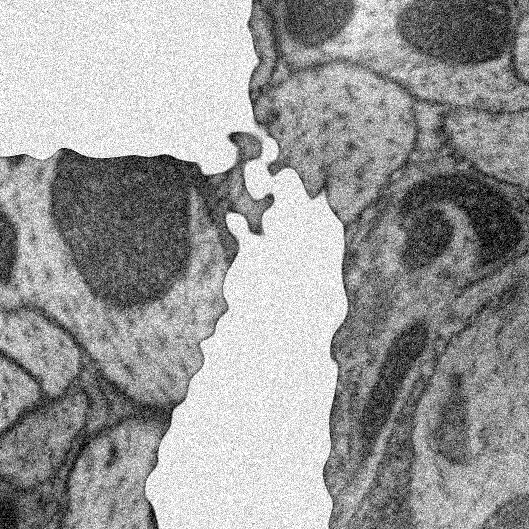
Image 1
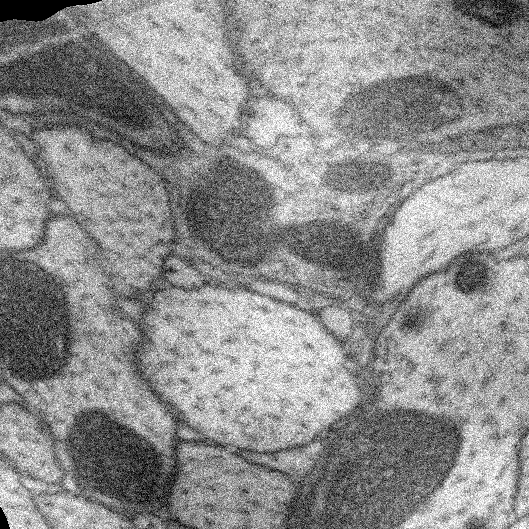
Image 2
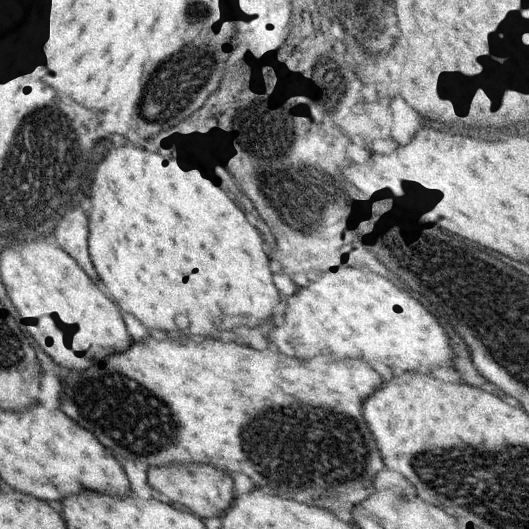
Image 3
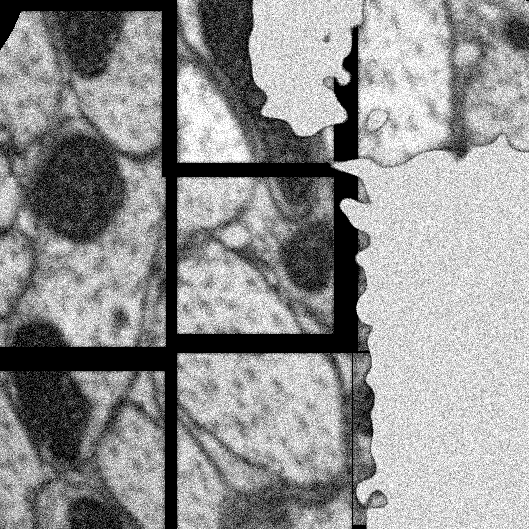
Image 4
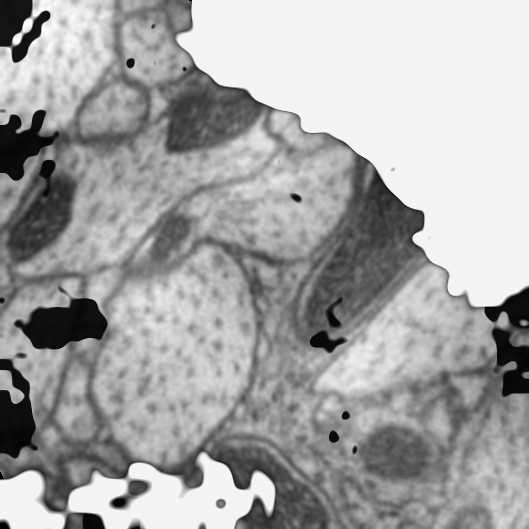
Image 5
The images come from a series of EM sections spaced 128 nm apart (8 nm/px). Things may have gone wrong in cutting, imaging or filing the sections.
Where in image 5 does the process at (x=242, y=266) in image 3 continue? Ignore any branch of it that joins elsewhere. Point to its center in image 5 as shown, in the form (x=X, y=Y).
(x=190, y=341)

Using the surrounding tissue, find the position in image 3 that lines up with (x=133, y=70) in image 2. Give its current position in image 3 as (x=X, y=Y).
(x=508, y=264)

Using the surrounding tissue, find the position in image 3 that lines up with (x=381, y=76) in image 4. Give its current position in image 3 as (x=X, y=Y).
(x=469, y=186)

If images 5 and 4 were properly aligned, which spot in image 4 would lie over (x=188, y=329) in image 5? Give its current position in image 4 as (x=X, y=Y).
(x=257, y=377)

